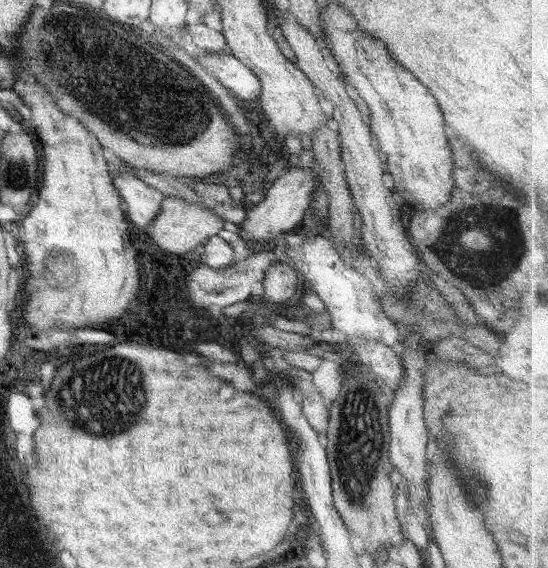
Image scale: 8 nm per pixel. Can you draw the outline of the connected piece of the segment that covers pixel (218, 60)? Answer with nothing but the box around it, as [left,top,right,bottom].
[198,53,261,101]

